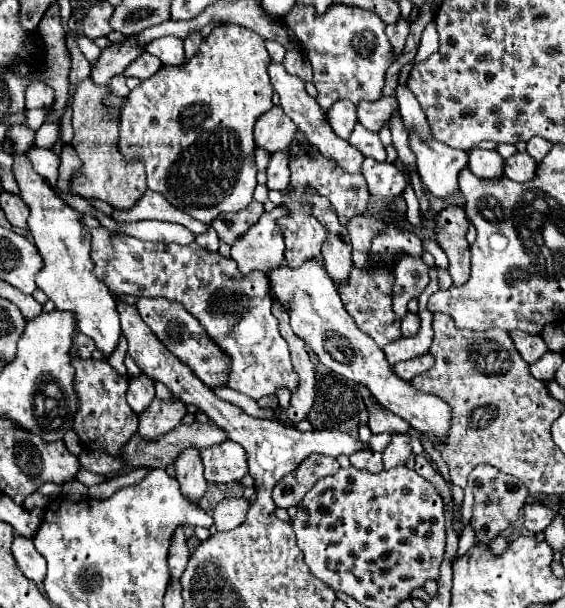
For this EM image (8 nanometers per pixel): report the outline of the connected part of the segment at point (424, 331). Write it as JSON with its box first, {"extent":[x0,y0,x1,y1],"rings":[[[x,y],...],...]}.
{"extent":[383,267,439,365],"rings":[[[431,267],[431,273],[429,273],[431,281],[427,285],[427,289],[419,295],[419,317],[421,317],[421,329],[415,337],[401,337],[389,345],[383,347],[385,355],[387,355],[387,361],[391,365],[403,361],[403,359],[413,359],[413,357],[421,357],[425,353],[429,353],[429,345],[433,341],[433,313],[429,313],[427,309],[427,299],[439,291],[439,275],[437,275],[437,267]]]}

